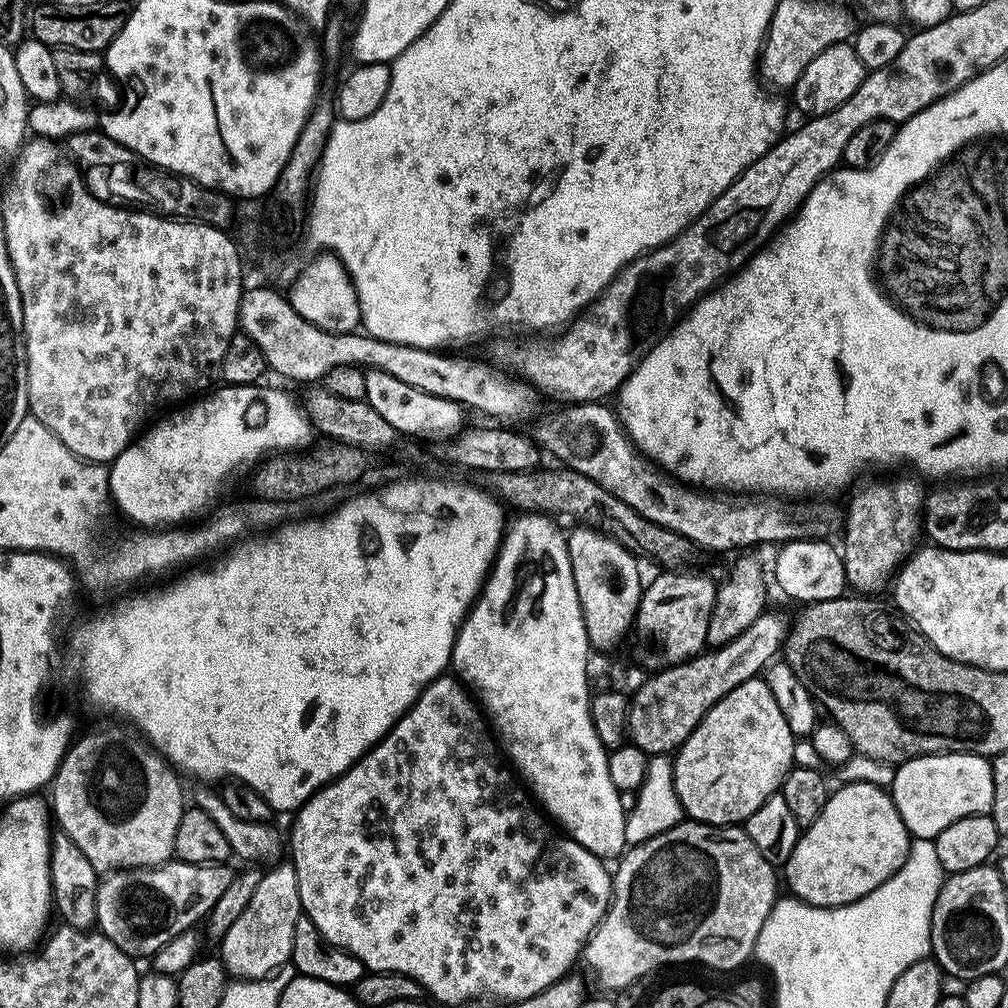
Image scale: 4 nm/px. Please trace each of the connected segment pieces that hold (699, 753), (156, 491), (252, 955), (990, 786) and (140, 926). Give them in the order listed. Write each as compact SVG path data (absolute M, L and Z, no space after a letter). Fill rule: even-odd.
M763 678L742 682L730 694L723 696L715 706L700 719L694 731L683 737L684 745L680 753L675 753L674 788L684 807L684 815L689 821L712 825L739 825L748 820L766 798L777 795L781 791L788 771L794 766L792 755L797 737L792 735L790 726L786 726L786 718L782 710L778 710L778 702L774 702L774 694L770 694L770 686L766 686Z
M254 383L217 387L184 406L189 408L181 407L176 410L181 412L173 416L165 415L164 424L149 427L138 442L121 447L107 469L108 490L115 511L117 508L126 519L138 524L136 526L184 526L195 521L192 520L195 516L203 517L203 512L209 507L208 512L217 503L216 495L223 490L232 471L251 469L273 453L288 454L293 450L307 449L313 443L314 429L301 401L280 388L260 387L264 386Z
M280 862L269 868L272 869L261 875L258 890L254 890L254 898L250 898L246 910L242 910L234 926L230 926L219 941L218 955L229 977L258 980L272 975L291 961L294 926L298 926L298 918L302 915L298 878L291 863Z
M941 752L939 756L919 756L913 760L907 760L906 763L896 768L896 777L892 779L890 785L890 795L902 822L908 827L909 833L917 840L935 840L938 834L942 834L942 830L946 830L946 826L950 826L950 822L958 822L958 818L983 816L991 813L994 802L994 778L992 777L991 759L987 756L978 756L974 752Z
M173 859L154 868L122 868L107 873L96 886L95 927L118 950L133 958L151 958L176 935L196 926L230 886L233 869L223 864L186 864Z

